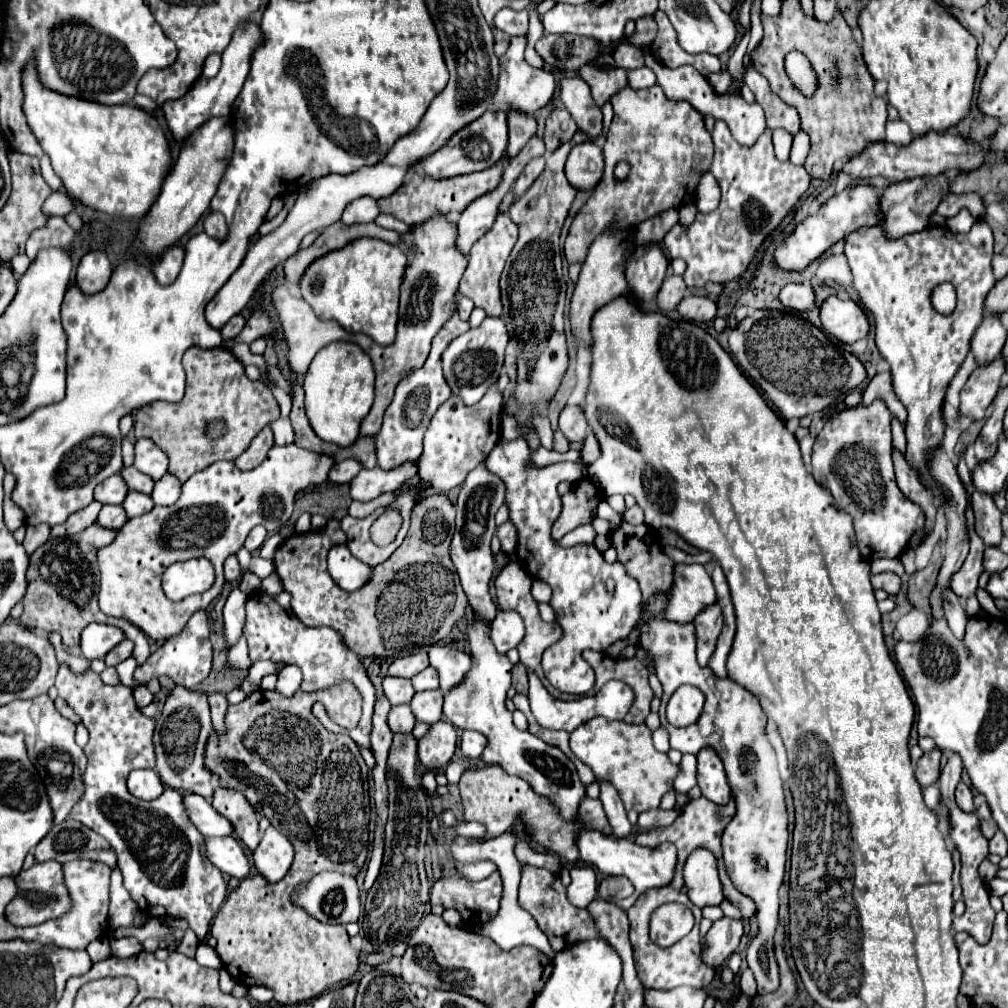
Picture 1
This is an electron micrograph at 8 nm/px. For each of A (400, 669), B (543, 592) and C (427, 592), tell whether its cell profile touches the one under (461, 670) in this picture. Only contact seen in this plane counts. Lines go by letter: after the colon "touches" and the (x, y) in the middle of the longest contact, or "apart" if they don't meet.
A: touches (428, 657)
B: apart
C: touches (434, 643)

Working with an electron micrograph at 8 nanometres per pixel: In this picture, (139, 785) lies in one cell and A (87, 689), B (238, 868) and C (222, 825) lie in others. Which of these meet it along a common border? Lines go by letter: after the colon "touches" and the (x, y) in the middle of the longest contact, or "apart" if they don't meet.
A: touches (137, 796)
B: apart
C: apart

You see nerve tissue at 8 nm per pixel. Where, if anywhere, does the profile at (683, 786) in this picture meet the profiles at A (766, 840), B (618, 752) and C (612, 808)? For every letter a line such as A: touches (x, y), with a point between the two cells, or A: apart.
A: touches (689, 753)
B: touches (676, 776)
C: apart

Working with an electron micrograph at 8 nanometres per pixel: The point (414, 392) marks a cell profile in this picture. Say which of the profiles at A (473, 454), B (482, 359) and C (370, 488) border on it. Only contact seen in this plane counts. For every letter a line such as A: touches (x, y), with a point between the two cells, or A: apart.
A: touches (428, 424)
B: touches (441, 360)
C: touches (396, 466)

